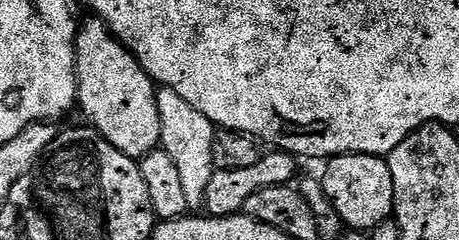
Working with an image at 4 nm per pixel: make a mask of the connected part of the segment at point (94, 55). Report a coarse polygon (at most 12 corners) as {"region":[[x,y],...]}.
{"region":[[97,16],[78,26],[77,105],[135,160],[159,149],[158,90]]}

